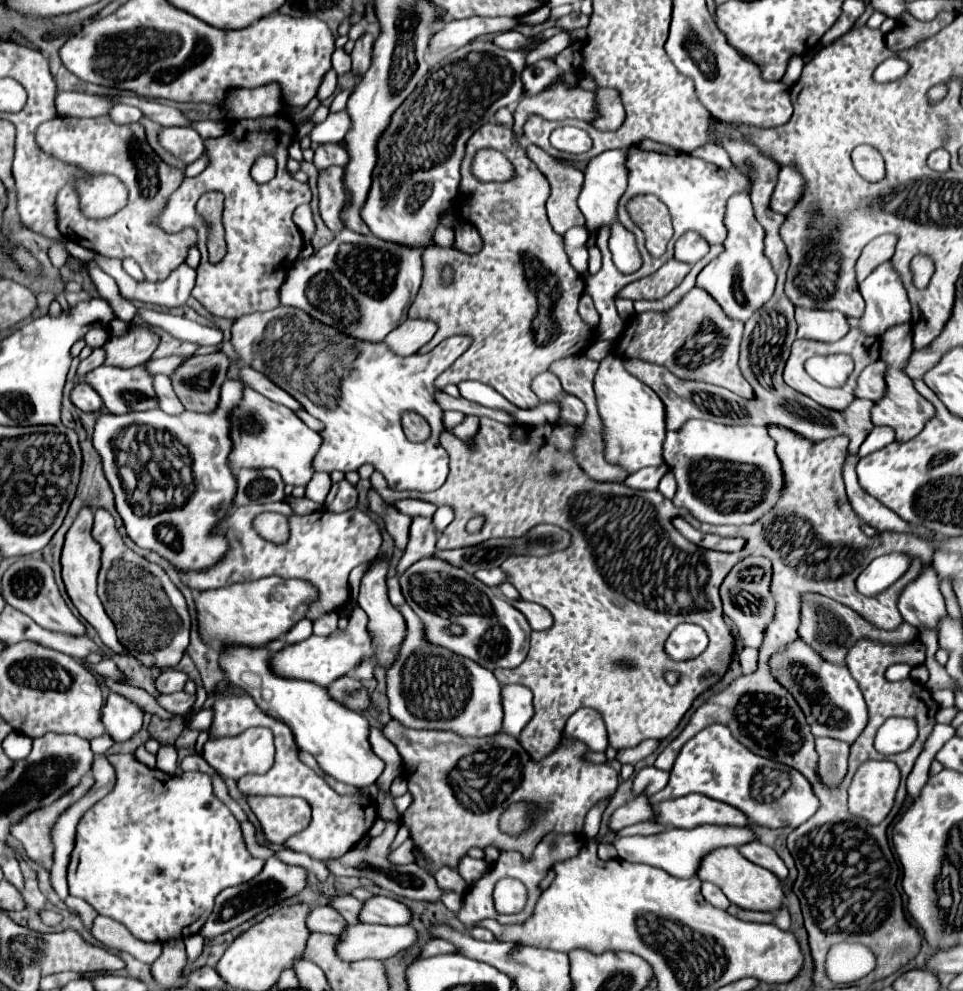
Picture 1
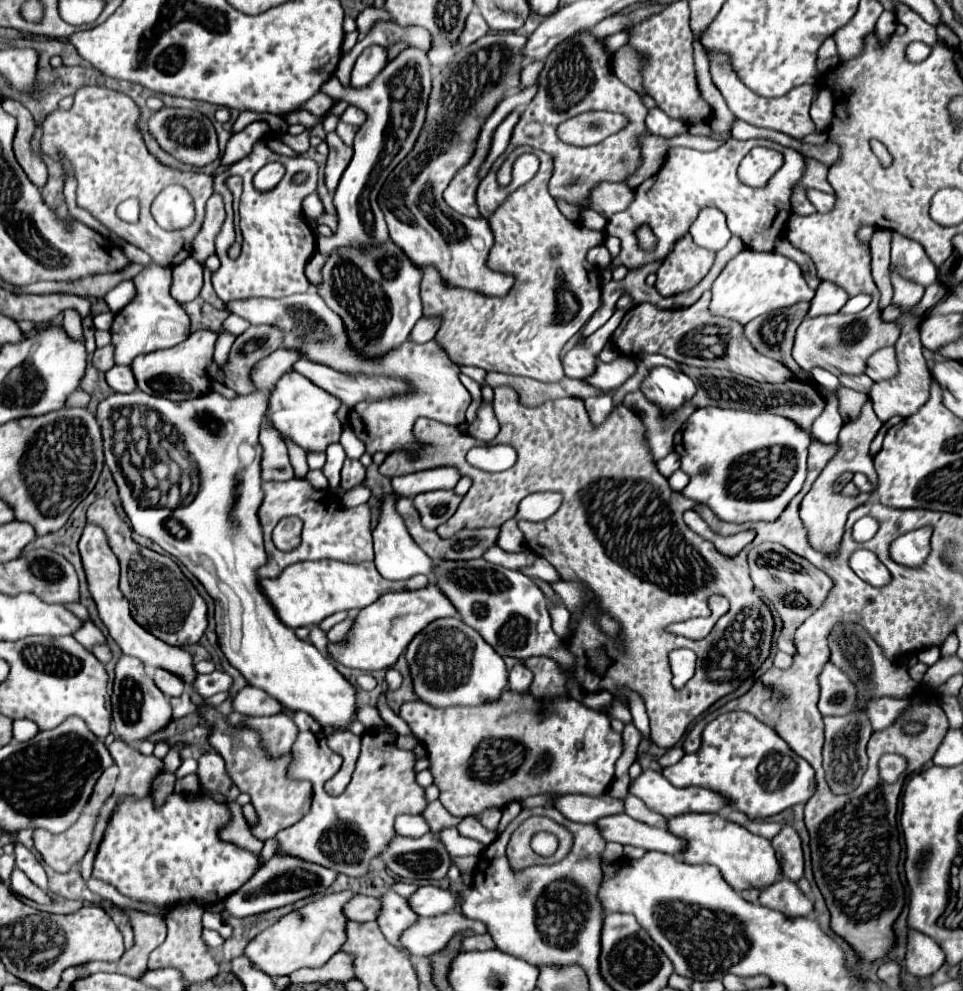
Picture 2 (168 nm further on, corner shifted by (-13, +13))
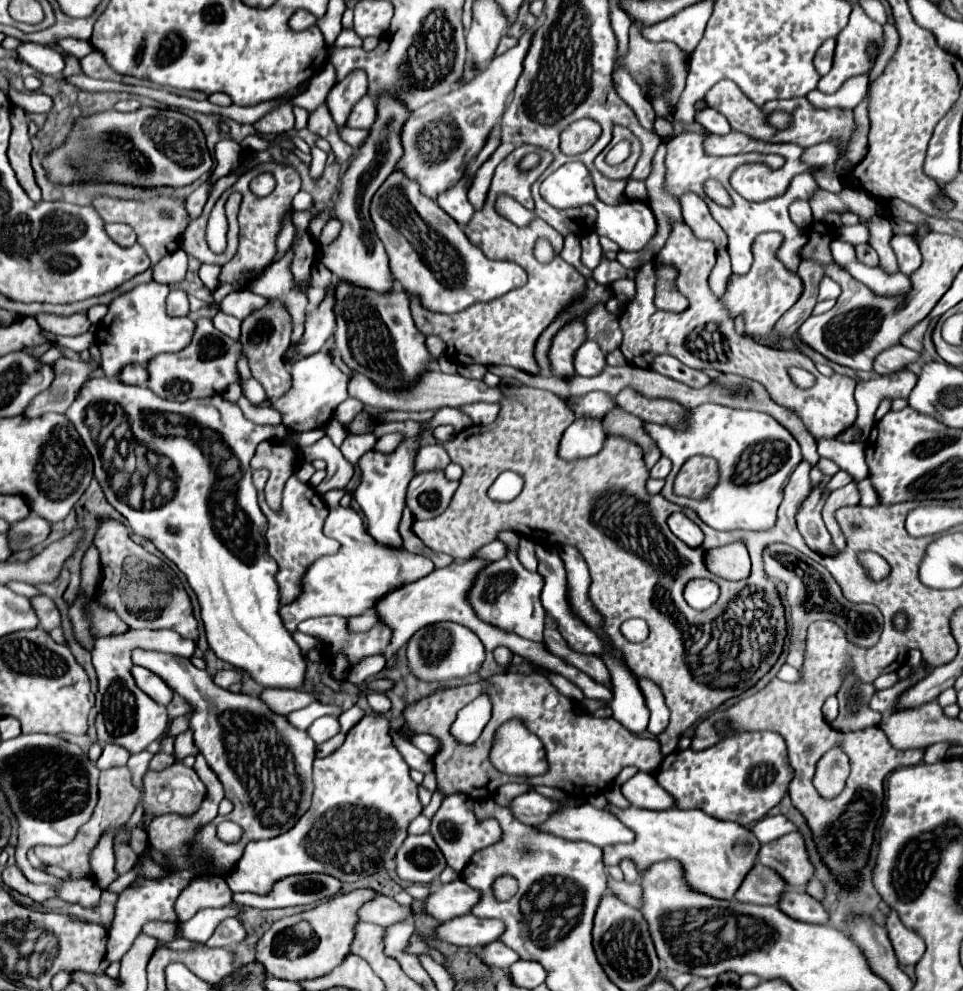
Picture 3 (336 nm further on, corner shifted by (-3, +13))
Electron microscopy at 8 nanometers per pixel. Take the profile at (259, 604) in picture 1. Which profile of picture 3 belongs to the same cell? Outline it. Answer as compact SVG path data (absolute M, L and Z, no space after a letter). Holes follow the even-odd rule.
M332 508L326 518L323 532L327 537L340 541L340 550L332 556L324 556L310 566L308 574L304 576L304 586L300 598L296 602L282 606L280 616L284 620L284 628L294 632L296 626L312 616L360 616L366 608L374 608L384 596L392 590L416 582L434 570L430 558L412 554L404 548L380 548L366 552L366 546L380 546L366 530L364 520L352 508Z

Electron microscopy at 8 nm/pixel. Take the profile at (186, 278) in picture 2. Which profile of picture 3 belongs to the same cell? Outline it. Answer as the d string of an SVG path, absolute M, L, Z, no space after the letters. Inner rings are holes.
M170 290L168 294L168 314L170 316L188 316L190 304L188 296L182 290Z

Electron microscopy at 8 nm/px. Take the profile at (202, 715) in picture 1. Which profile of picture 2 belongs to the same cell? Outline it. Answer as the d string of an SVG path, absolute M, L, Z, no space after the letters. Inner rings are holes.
M246 686L234 696L232 708L234 712L240 712L240 714L258 714L258 716L270 716L282 710L282 706L274 702L274 698L266 696L264 690L258 690L254 686Z

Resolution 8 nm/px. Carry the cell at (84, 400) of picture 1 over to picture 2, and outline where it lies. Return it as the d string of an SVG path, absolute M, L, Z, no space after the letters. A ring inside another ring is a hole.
M112 366L106 374L106 384L114 390L114 392L134 392L134 376L130 376L130 368L128 366Z

